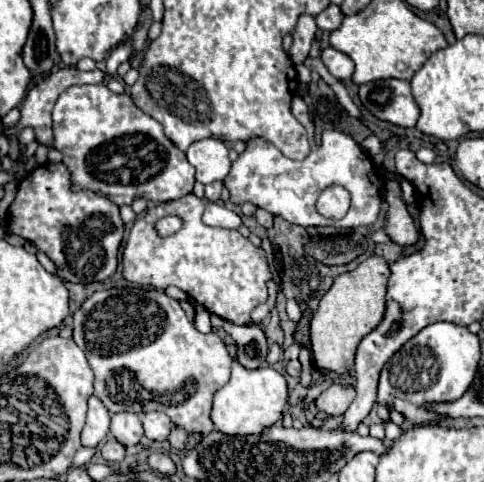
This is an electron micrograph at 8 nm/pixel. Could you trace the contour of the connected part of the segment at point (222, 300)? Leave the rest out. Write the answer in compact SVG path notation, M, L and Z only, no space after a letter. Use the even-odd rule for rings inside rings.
M188 194L138 216L122 252L122 274L128 282L158 290L178 286L208 312L234 324L248 324L252 310L268 300L266 280L270 278L270 272L262 250L238 230L206 226L202 214L204 202L194 194ZM166 216L178 216L182 228L168 238L160 238L160 234L156 234L156 222Z

